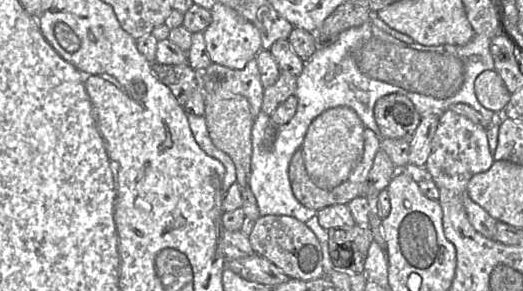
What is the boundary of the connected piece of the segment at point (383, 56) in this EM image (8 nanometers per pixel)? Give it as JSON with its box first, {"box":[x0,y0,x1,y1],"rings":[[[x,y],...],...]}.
{"box":[250,21,496,223],"rings":[[[367,21],[345,30],[330,44],[320,44],[297,76],[295,95],[298,105],[293,118],[282,126],[276,126],[270,116],[261,111],[254,121],[250,184],[260,215],[291,216],[304,223],[316,216],[316,210],[303,206],[294,196],[288,169],[294,153],[301,149],[310,124],[329,108],[337,106],[352,108],[365,127],[372,130],[380,139],[382,136],[374,118],[374,106],[379,98],[393,93],[408,97],[421,117],[429,114],[441,115],[457,103],[468,104],[484,117],[493,117],[496,113],[478,101],[474,90],[474,82],[478,75],[486,70],[494,70],[494,61],[490,53],[491,40],[492,38],[486,35],[475,34],[465,45],[424,46],[416,42],[402,42],[380,30],[371,21]]]}

